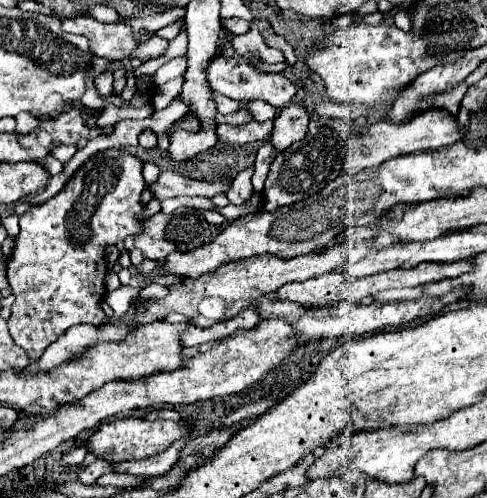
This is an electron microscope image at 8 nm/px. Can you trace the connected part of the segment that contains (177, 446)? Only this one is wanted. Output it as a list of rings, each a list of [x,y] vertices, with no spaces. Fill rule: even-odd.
[[[179,439],[177,443],[173,443],[167,451],[151,457],[151,459],[143,459],[143,461],[123,461],[123,463],[115,463],[113,471],[117,473],[129,473],[135,477],[157,477],[157,475],[165,475],[179,459],[179,453],[183,449],[183,445],[187,443],[187,439]]]

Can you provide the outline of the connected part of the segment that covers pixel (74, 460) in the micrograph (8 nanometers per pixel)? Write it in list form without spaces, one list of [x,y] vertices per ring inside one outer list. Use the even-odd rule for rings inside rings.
[[[81,445],[63,457],[63,465],[78,465],[86,457],[88,451],[85,445]]]

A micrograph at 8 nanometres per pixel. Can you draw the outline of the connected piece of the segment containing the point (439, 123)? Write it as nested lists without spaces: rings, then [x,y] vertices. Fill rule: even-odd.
[[[433,107],[431,111],[423,111],[423,113],[415,115],[415,119],[409,119],[407,123],[399,123],[399,125],[391,123],[391,121],[379,121],[379,123],[371,125],[367,131],[363,131],[361,135],[353,135],[347,141],[351,153],[345,157],[345,173],[355,175],[365,167],[371,169],[387,159],[393,159],[395,155],[439,149],[439,147],[453,145],[459,139],[461,139],[461,135],[459,135],[459,127],[455,123],[455,117],[449,111],[437,109],[437,107]]]

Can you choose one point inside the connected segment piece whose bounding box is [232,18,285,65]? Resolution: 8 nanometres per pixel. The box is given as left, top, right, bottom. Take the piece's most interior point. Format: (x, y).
(250, 45)

